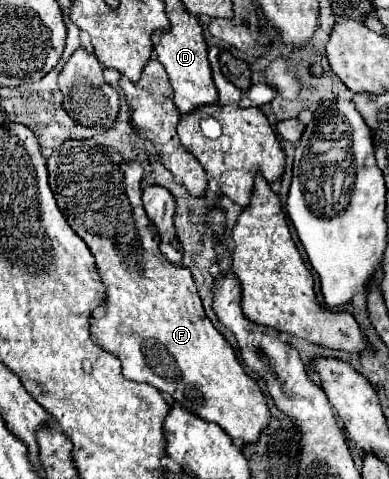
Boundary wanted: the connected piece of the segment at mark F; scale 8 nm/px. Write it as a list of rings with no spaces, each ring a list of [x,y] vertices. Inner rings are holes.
[[[72,139],[72,141],[66,141],[62,143],[50,157],[48,157],[48,179],[50,179],[50,189],[56,197],[56,203],[62,211],[62,215],[66,217],[66,221],[70,223],[70,227],[86,241],[86,245],[90,247],[90,251],[94,253],[94,259],[96,259],[96,265],[98,265],[98,273],[106,285],[106,291],[108,291],[108,297],[106,297],[106,315],[100,317],[100,319],[92,319],[92,339],[96,341],[98,347],[106,349],[108,353],[112,353],[114,357],[120,359],[122,363],[122,375],[126,375],[130,381],[138,381],[138,383],[150,383],[152,387],[156,387],[160,393],[166,393],[170,395],[170,399],[174,399],[176,403],[182,403],[184,409],[188,409],[190,413],[194,413],[196,417],[208,421],[208,423],[216,423],[220,425],[232,439],[240,439],[242,443],[254,443],[258,441],[262,429],[268,425],[270,421],[270,409],[268,409],[268,401],[264,397],[264,393],[260,391],[258,383],[244,371],[244,367],[240,365],[240,361],[236,359],[236,353],[232,349],[232,345],[222,337],[220,331],[216,331],[216,327],[212,325],[212,321],[206,317],[204,313],[204,307],[202,307],[202,301],[200,301],[200,295],[196,291],[196,285],[192,281],[192,275],[190,275],[190,269],[186,267],[180,267],[180,265],[172,265],[168,263],[160,249],[158,249],[158,243],[160,243],[160,235],[156,233],[156,227],[150,223],[150,219],[146,217],[144,213],[144,207],[142,207],[142,199],[140,199],[140,179],[142,179],[142,165],[138,161],[124,161],[122,155],[118,151],[114,151],[112,147],[108,145],[98,145],[94,139]],[[110,201],[120,201],[120,211],[112,211],[112,205]]]

